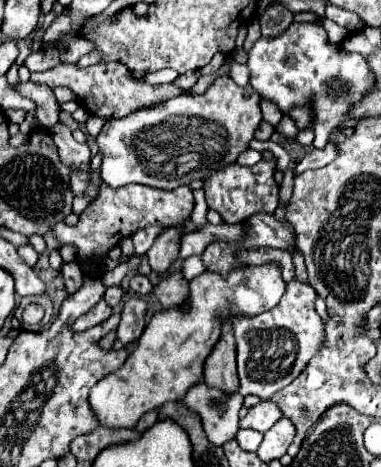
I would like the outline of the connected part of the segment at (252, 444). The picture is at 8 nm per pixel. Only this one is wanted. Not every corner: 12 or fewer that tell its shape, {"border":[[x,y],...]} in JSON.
{"border":[[241,429],[235,439],[245,451],[257,451],[263,435]]}

